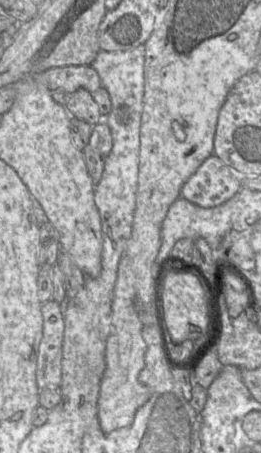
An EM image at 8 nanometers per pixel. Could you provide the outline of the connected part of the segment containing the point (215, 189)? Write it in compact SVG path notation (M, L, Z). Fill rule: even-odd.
M212 154L184 183L180 197L202 208L231 199L242 188L242 177Z

